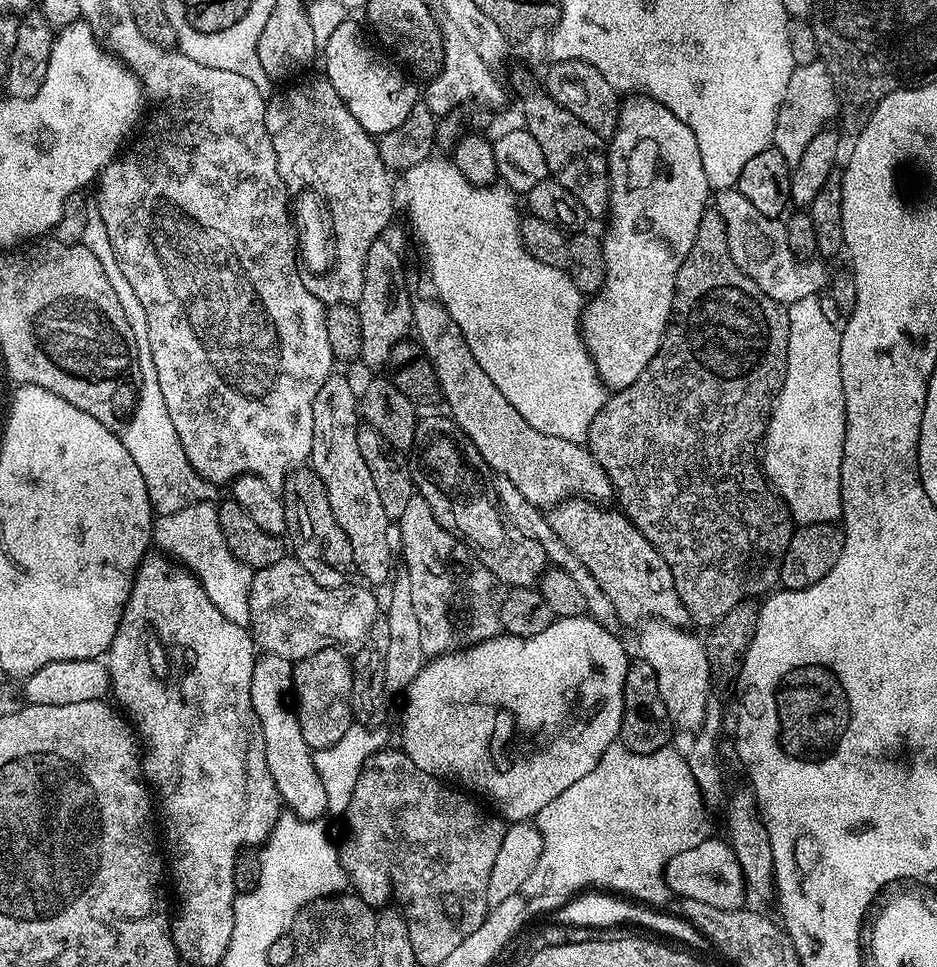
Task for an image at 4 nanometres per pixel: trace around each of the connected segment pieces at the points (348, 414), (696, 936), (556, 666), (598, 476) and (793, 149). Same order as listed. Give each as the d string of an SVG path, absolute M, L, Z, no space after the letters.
M333 374L322 382L322 390L314 398L314 442L310 466L322 478L322 486L326 486L326 498L330 498L330 510L334 510L334 518L342 530L346 530L346 538L350 538L352 563L355 571L360 571L359 579L369 585L387 585L393 575L392 548L388 545L388 527L390 521L386 510L382 510L382 501L378 498L378 490L374 486L374 478L370 478L370 470L366 466L366 458L362 458L362 450L358 450L358 429L362 426L358 415L358 392L344 376Z
M588 890L583 893L577 893L573 895L564 906L560 907L555 921L562 925L578 926L590 926L590 927L623 927L623 926L635 926L638 924L642 928L646 928L652 932L652 934L659 937L671 940L674 939L675 943L688 947L693 951L711 949L712 943L698 929L693 926L688 920L685 920L677 913L670 914L668 910L663 910L654 906L641 904L631 899L605 892L602 890Z
M587 614L562 616L553 619L552 624L546 626L546 630L542 630L542 634L534 634L530 638L501 634L491 636L489 640L483 640L459 652L447 652L445 656L431 657L422 671L409 682L402 696L404 713L400 716L401 742L399 741L402 750L408 755L410 762L414 762L414 766L420 767L421 770L426 770L426 774L438 776L445 782L455 781L461 789L471 790L473 793L481 792L505 821L531 821L540 813L542 806L554 802L554 798L558 798L562 790L567 790L569 786L574 786L574 782L586 778L586 774L590 774L590 770L598 766L602 754L608 747L617 743L624 713L624 683L630 655L628 656L623 642L615 636L616 634L613 629L604 628Z
M432 298L417 299L412 305L412 328L415 339L424 348L424 353L434 366L443 403L448 403L447 415L468 435L485 465L491 471L493 468L496 476L510 478L510 482L514 482L514 487L526 497L526 502L530 502L535 508L547 510L571 498L583 497L593 502L608 502L608 499L610 501L613 499L612 483L608 475L598 466L598 462L583 443L566 438L554 438L534 430L534 426L530 426L526 418L522 418L522 414L518 414L518 410L514 410L514 406L510 406L510 402L502 398L502 390L498 390L498 386L490 382L486 370L478 366L474 354L470 354L470 346L466 346L462 330L458 330L458 324L454 322L454 318L450 318L443 304Z
M818 59L810 65L798 65L790 74L790 82L786 85L786 94L782 98L782 106L778 110L778 118L774 122L774 134L772 135L771 147L786 158L791 166L802 158L802 150L810 144L810 138L814 134L825 131L828 124L837 119L840 103L836 97L836 87L830 78L830 70L823 60Z

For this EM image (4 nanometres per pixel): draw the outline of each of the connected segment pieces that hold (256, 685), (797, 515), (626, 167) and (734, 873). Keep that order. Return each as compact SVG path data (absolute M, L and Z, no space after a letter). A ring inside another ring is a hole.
M278 654L257 655L254 674L250 674L250 702L262 726L266 766L270 770L270 778L274 778L283 807L300 820L319 821L320 815L325 815L328 809L326 786L322 786L322 778L312 761L313 753L306 738L302 738L295 711L289 701L288 704L284 701L284 695L287 697L292 691L292 665L293 661Z
M816 324L812 332L796 331L788 337L788 379L776 395L776 405L768 417L768 429L762 441L762 471L780 495L797 525L834 524L841 519L842 458L846 442L846 398L840 369L841 329L832 324Z
M643 94L629 95L621 103L617 128L607 141L606 155L608 158L608 212L610 217L612 216L612 229L606 234L603 233L602 236L604 287L585 303L580 314L580 335L584 338L584 345L588 348L590 358L594 362L600 383L604 385L605 389L619 390L630 386L634 382L634 378L638 378L638 374L642 374L642 370L646 370L650 358L654 358L654 354L658 354L658 346L664 337L668 320L672 317L678 270L682 266L686 254L690 254L690 246L694 246L694 234L698 234L698 222L702 222L704 209L710 204L710 189L706 182L706 170L702 170L702 154L698 154L698 138L694 138L694 130L690 130L690 126L686 126L686 122L679 120L669 108Z
M706 838L698 842L690 850L682 850L682 854L674 854L664 868L664 883L677 897L685 900L706 902L706 906L714 906L722 910L734 910L745 907L746 887L741 866L734 850L723 839Z

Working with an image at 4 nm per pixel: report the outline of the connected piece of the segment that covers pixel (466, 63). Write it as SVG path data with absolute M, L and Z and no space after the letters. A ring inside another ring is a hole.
M451 26L442 32L442 63L439 72L427 81L428 89L423 89L422 100L437 118L446 115L449 109L468 101L480 101L489 106L497 106L504 100L504 92L496 81L496 74L478 56L458 30Z

